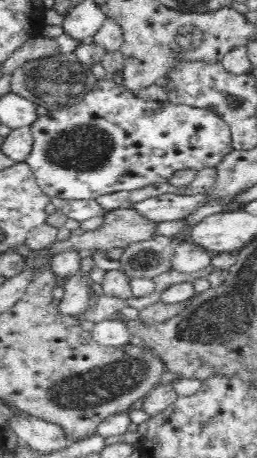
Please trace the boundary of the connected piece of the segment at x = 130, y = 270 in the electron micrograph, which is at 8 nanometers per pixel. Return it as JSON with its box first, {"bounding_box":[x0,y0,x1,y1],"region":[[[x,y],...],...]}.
{"bounding_box":[120,236,181,280],"region":[[[156,236],[154,240],[128,246],[120,256],[122,273],[131,280],[154,280],[156,276],[174,270],[172,260],[181,242],[168,236]]]}

